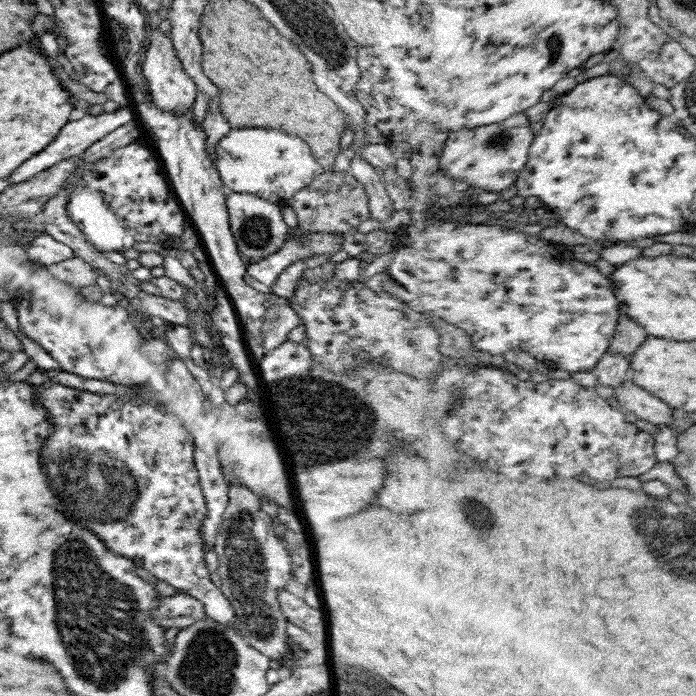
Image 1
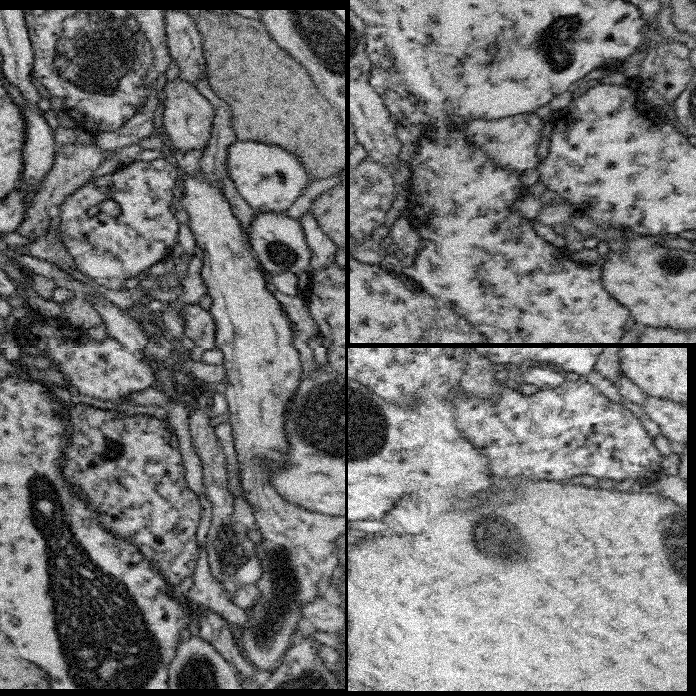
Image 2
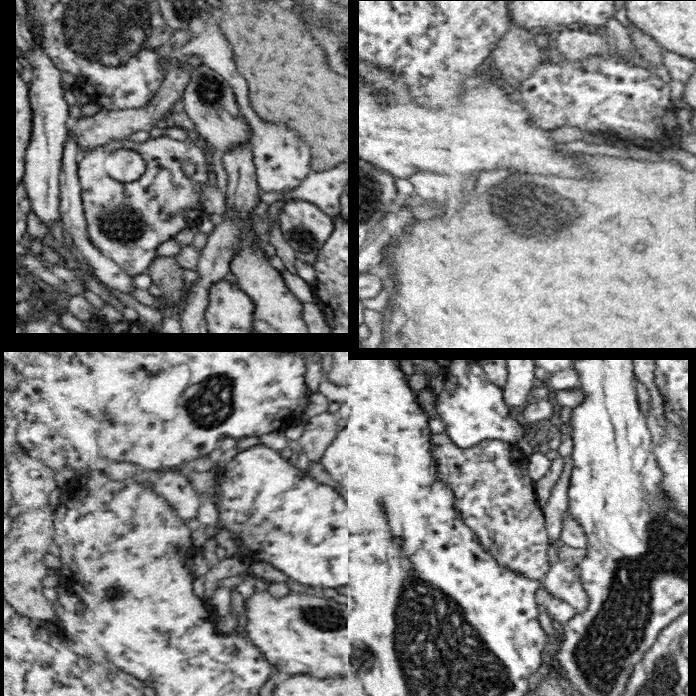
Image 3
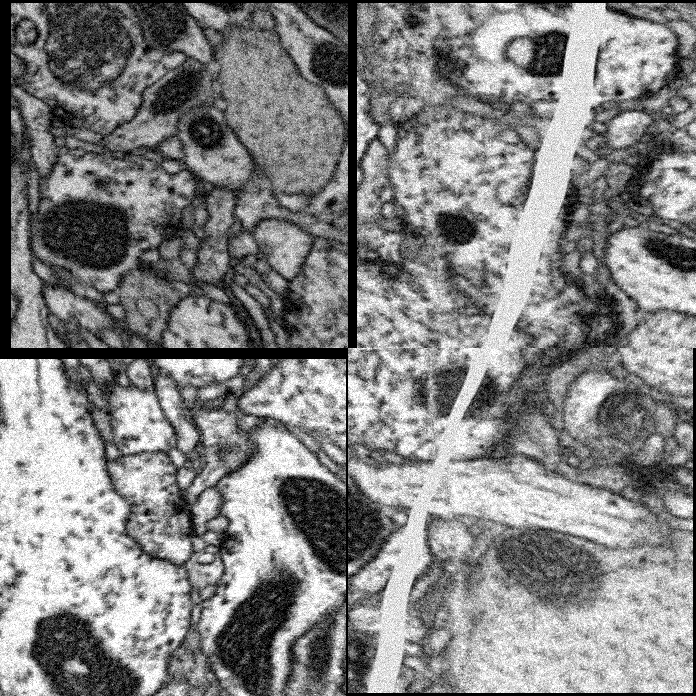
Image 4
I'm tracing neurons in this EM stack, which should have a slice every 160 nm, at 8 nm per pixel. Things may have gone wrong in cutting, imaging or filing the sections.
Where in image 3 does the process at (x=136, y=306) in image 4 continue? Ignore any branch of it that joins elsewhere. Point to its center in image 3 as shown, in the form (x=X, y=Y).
(x=166, y=271)

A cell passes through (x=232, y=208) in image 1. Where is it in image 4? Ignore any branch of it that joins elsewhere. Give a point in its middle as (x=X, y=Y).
(x=283, y=247)

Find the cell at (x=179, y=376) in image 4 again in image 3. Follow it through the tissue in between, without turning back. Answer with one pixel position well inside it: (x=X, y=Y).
(x=230, y=312)

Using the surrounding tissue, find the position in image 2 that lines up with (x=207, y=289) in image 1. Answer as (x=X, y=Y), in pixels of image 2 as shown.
(x=209, y=309)

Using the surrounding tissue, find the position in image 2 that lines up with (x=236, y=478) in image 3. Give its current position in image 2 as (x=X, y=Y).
(x=582, y=120)

